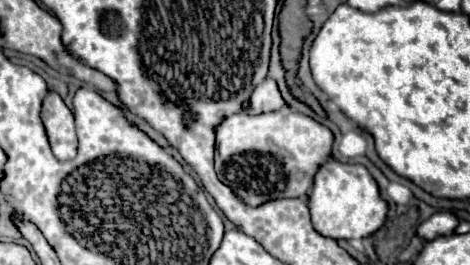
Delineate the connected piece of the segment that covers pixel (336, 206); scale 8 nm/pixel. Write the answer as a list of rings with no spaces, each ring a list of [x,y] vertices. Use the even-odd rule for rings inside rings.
[[[328,159],[318,171],[314,189],[308,195],[308,207],[314,229],[330,239],[364,239],[376,233],[388,215],[388,203],[382,199],[378,183],[364,165],[340,163]]]

